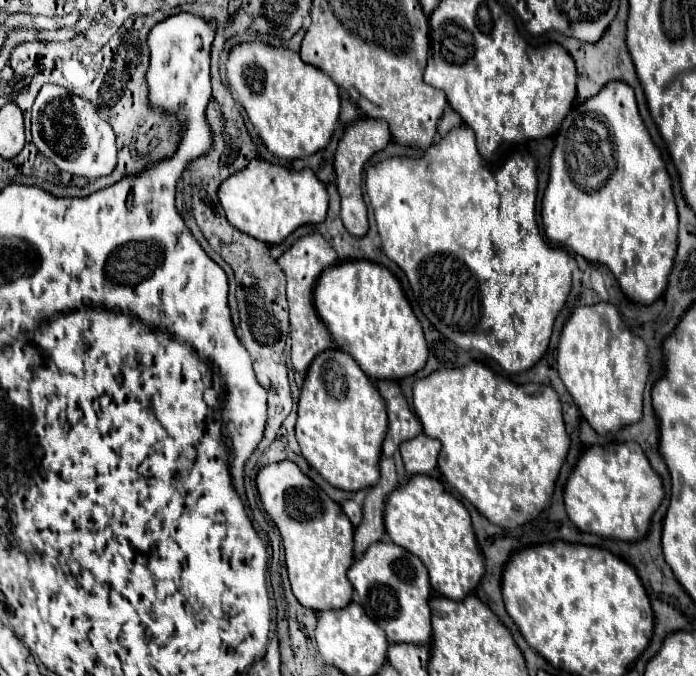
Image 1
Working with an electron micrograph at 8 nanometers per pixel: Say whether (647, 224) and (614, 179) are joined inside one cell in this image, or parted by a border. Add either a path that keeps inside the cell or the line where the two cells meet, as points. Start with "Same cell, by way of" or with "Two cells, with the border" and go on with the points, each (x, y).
Same cell, by way of (626, 222)

